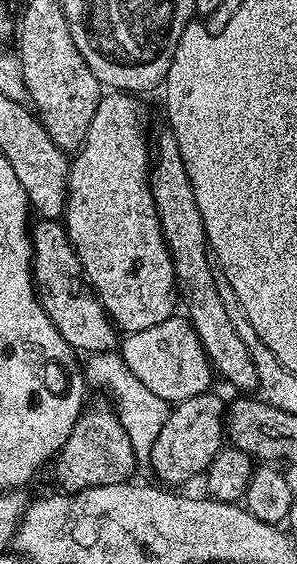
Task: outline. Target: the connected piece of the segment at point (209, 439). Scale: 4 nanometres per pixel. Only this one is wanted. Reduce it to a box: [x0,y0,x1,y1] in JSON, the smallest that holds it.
[148,393,224,485]

